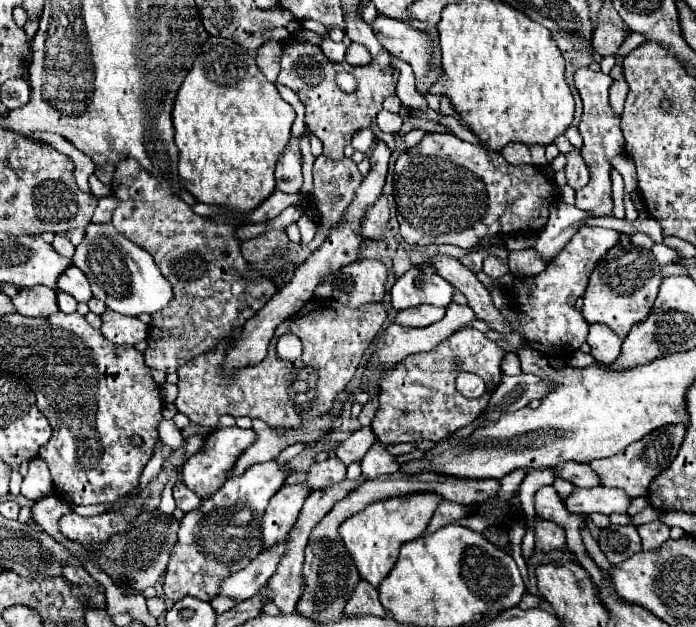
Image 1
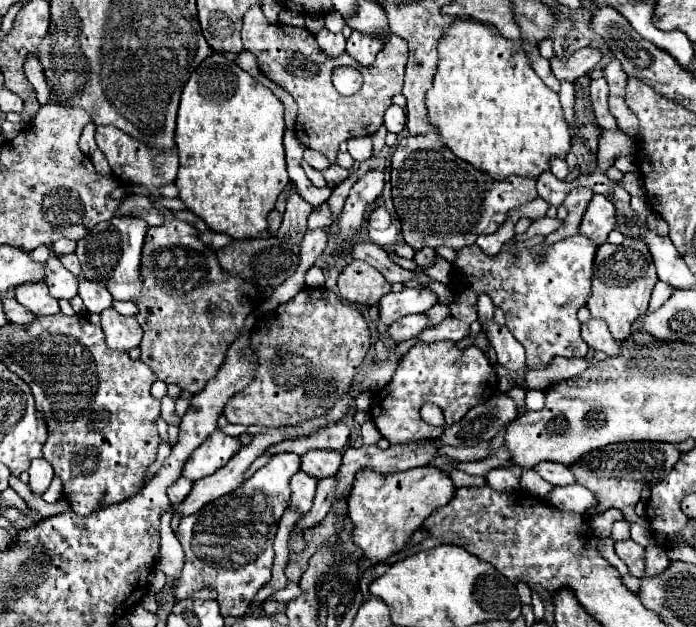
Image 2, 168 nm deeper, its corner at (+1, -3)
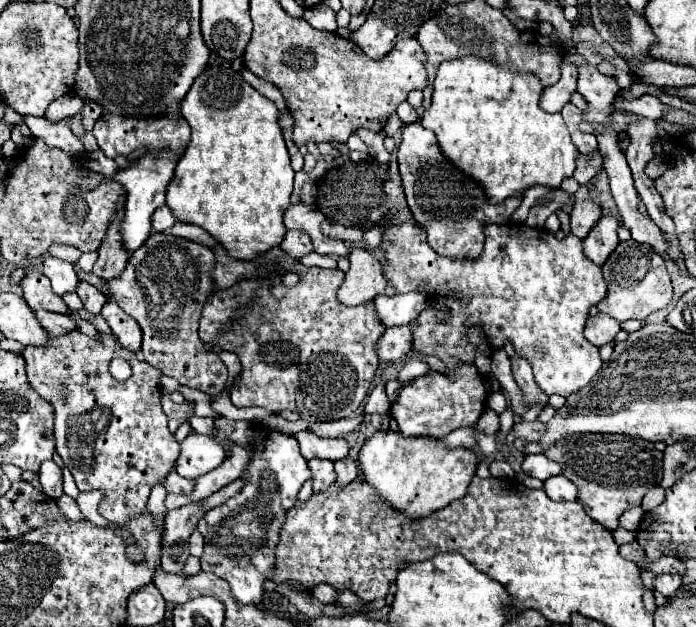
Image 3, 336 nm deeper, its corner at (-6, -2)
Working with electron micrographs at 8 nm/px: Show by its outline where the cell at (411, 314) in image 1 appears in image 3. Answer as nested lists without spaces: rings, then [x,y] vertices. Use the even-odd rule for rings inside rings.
[[[409,325],[385,329],[381,339],[377,341],[377,357],[381,363],[399,361],[405,353],[411,351],[411,329]]]

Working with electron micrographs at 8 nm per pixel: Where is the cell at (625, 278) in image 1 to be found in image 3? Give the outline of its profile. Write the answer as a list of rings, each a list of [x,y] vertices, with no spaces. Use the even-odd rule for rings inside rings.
[[[633,239],[619,243],[617,249],[609,255],[607,263],[603,265],[603,277],[607,283],[607,295],[599,301],[597,309],[615,317],[619,323],[627,319],[643,321],[653,311],[659,311],[671,303],[673,287],[663,257],[653,247],[635,243]]]

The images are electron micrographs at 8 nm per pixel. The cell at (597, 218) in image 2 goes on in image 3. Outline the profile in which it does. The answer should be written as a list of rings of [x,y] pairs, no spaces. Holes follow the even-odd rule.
[[[603,215],[599,223],[591,229],[591,233],[583,239],[583,253],[587,259],[591,259],[595,265],[603,265],[611,251],[619,245],[617,237],[617,219],[611,215]]]

